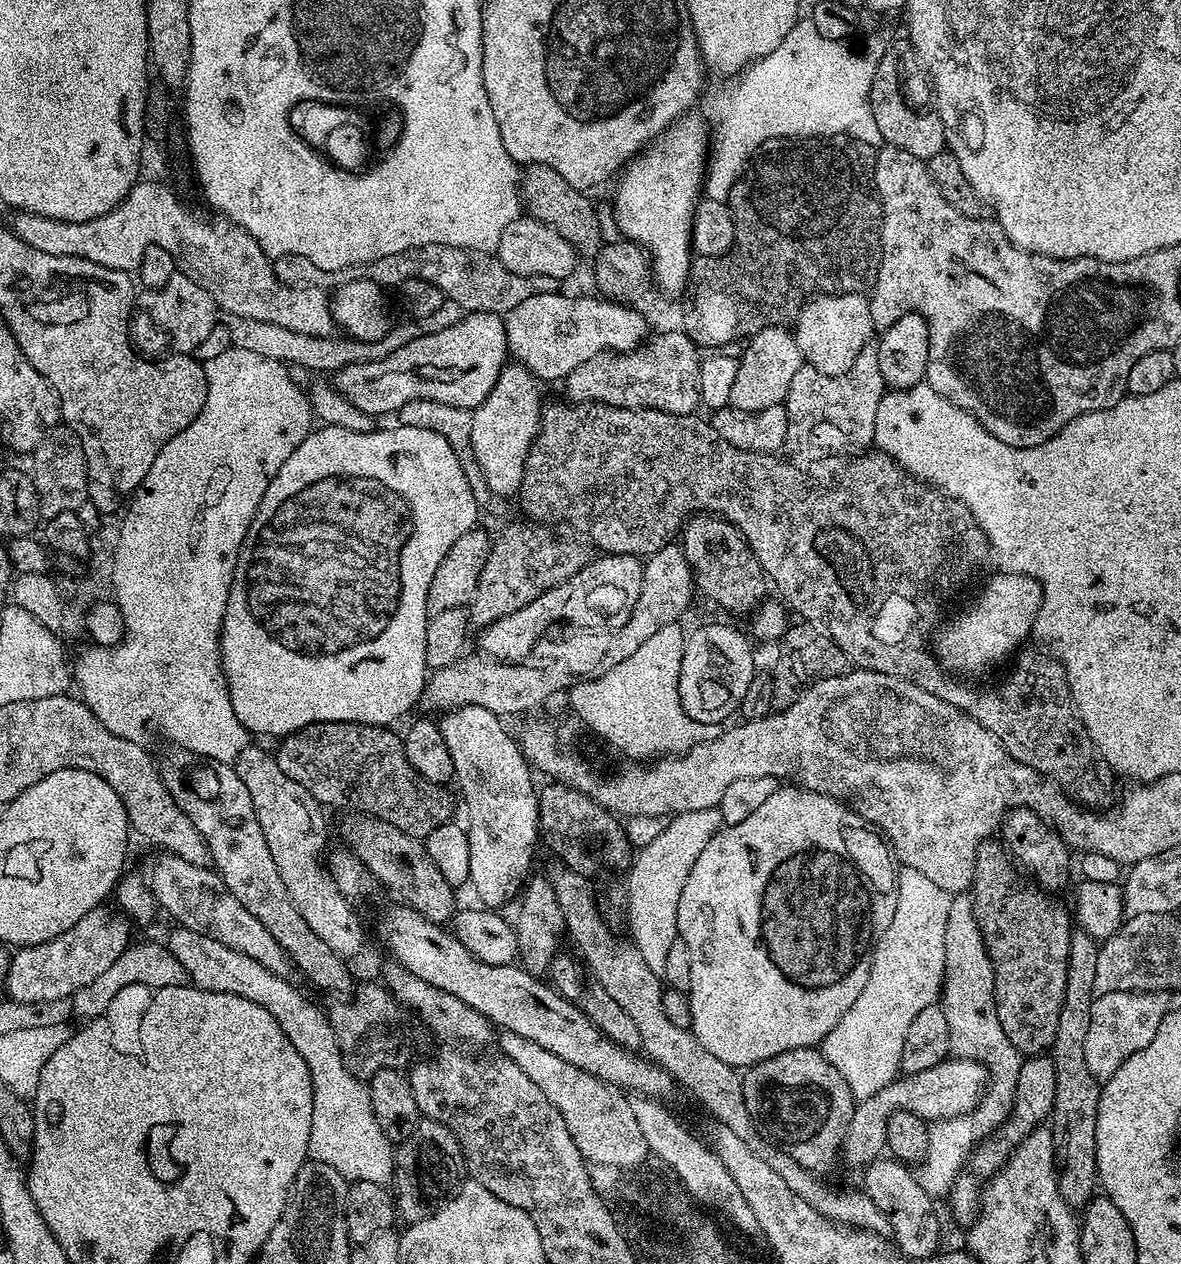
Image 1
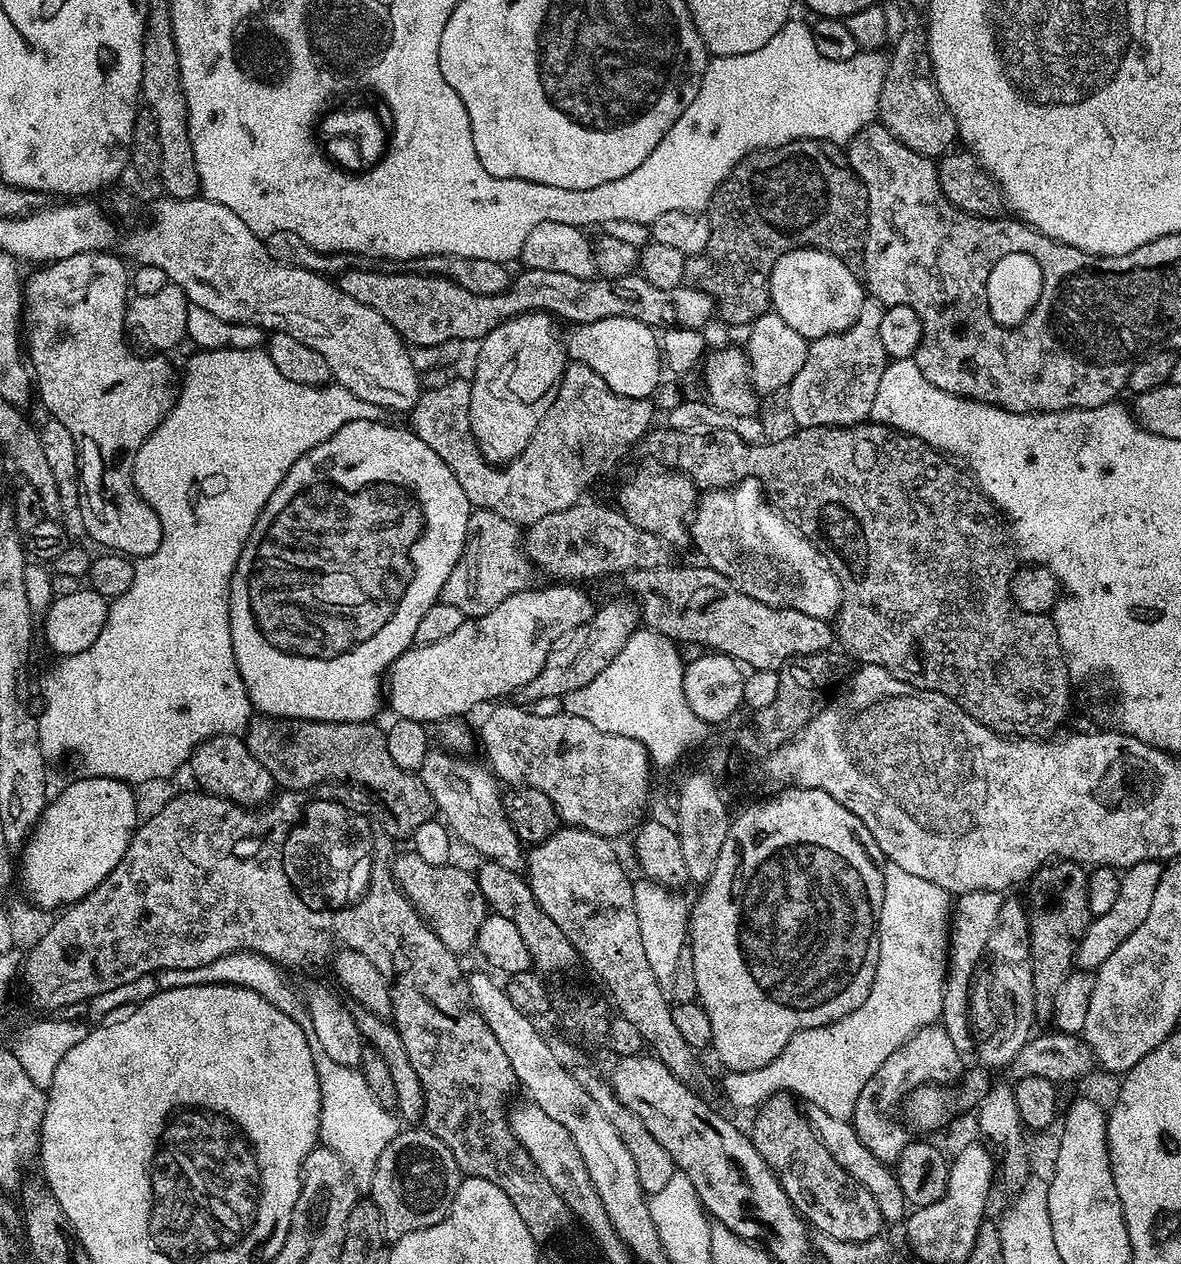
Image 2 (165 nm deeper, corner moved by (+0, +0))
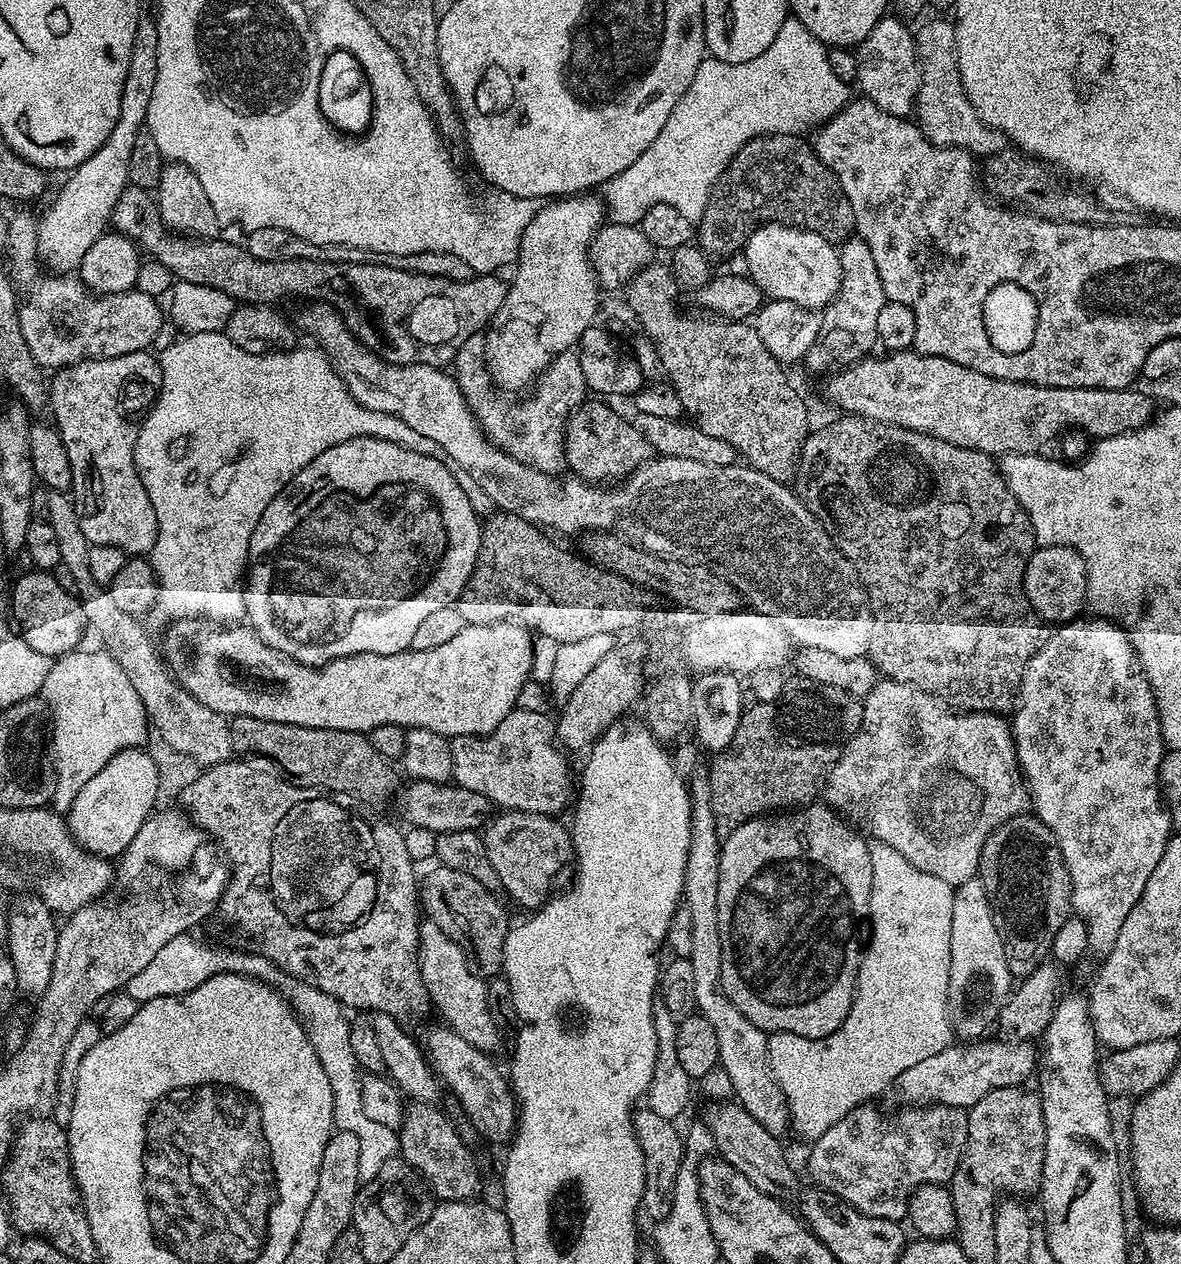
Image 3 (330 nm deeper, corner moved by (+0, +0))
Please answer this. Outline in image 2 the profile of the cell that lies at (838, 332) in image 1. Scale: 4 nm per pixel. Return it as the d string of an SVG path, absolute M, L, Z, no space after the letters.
M795 248L782 254L774 262L768 299L771 311L777 312L793 330L798 330L805 340L811 342L838 334L849 328L858 318L866 299L866 288L861 277L834 254L821 248Z

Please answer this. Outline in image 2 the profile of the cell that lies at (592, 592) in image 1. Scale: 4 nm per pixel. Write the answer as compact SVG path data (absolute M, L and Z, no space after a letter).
M552 582L549 588L539 586L527 588L524 592L510 594L506 602L498 602L490 614L465 619L454 634L442 638L442 642L413 646L392 663L386 673L386 704L396 711L401 720L417 720L419 724L431 725L431 720L443 722L453 718L467 717L471 708L487 700L500 702L512 691L522 690L546 666L548 657L553 655L552 643L563 638L575 628L583 629L594 615L592 600L583 592L583 587L572 582Z

